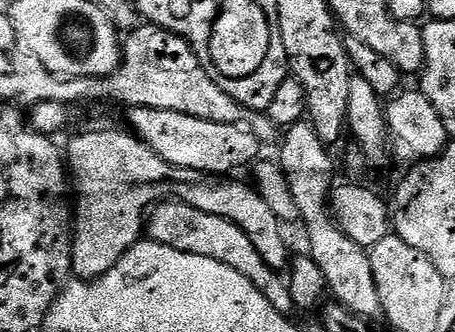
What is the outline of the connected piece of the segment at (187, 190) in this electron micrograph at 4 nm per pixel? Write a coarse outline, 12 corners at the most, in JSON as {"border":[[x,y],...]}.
{"border":[[132,131],[81,132],[72,275],[98,280],[142,239],[159,198],[219,214],[267,266],[286,229],[255,190],[163,162]]}

